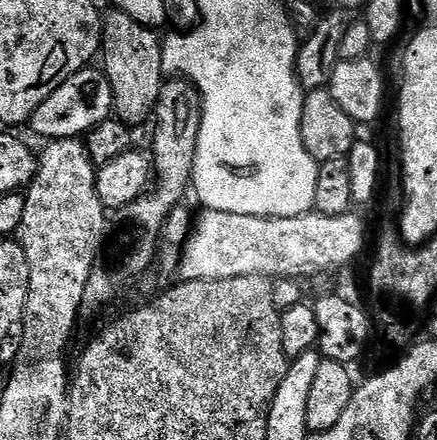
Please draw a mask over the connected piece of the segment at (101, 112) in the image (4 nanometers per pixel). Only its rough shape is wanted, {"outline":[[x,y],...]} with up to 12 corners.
{"outline":[[100,68],[71,75],[29,118],[44,139],[80,138],[110,120]]}

